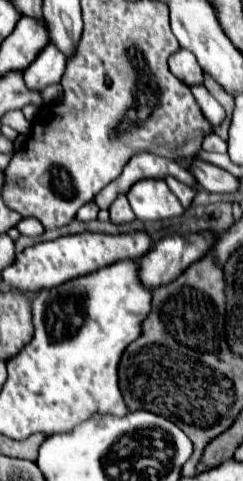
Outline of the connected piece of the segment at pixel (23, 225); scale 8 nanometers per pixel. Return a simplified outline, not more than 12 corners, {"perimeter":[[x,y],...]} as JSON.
{"perimeter":[[23,218],[17,230],[25,236],[39,236],[45,228],[35,218]]}

